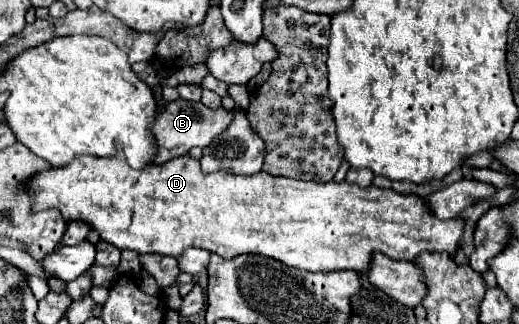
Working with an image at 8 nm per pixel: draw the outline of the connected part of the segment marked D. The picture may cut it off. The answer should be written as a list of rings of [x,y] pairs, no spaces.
[[[189,154],[179,156],[175,160],[169,160],[165,164],[157,164],[155,168],[145,168],[143,172],[131,168],[125,160],[103,160],[97,156],[77,156],[71,164],[67,164],[67,168],[51,168],[47,172],[41,172],[39,176],[35,176],[35,180],[29,180],[29,190],[35,196],[35,204],[33,210],[47,210],[47,208],[59,208],[65,220],[83,220],[89,222],[99,234],[101,240],[121,248],[121,250],[135,250],[137,254],[165,254],[165,256],[175,256],[179,258],[187,248],[205,248],[213,254],[219,254],[227,260],[241,256],[241,254],[261,254],[261,256],[269,256],[275,258],[287,266],[293,268],[301,268],[301,270],[309,270],[309,272],[333,272],[333,270],[357,270],[357,272],[367,272],[373,260],[373,252],[383,252],[391,258],[397,260],[409,260],[415,262],[419,258],[421,252],[447,252],[451,258],[455,258],[457,250],[461,248],[461,238],[463,238],[463,228],[465,228],[465,220],[463,218],[451,218],[451,220],[439,220],[427,206],[427,202],[417,196],[417,194],[399,194],[393,190],[383,190],[377,186],[367,186],[361,188],[357,184],[349,184],[349,182],[323,182],[323,184],[315,184],[315,182],[305,182],[305,180],[293,180],[293,178],[277,178],[271,176],[267,172],[257,172],[253,176],[235,176],[235,174],[227,174],[227,172],[213,172],[213,174],[203,174],[201,172],[201,164],[199,160],[191,158]]]

